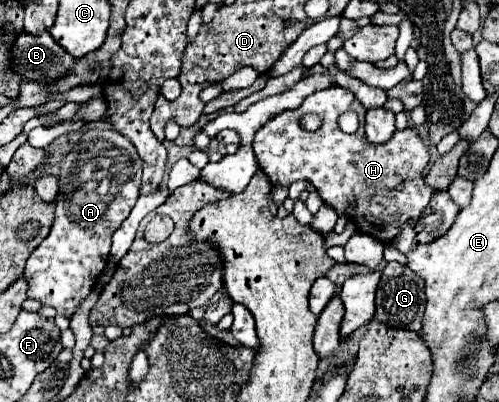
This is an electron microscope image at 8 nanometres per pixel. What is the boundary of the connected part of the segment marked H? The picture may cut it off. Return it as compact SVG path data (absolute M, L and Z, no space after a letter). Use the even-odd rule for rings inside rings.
M333 85L305 97L301 107L281 111L279 115L271 117L255 133L253 151L259 167L265 171L273 187L289 187L291 183L305 179L315 185L321 199L327 205L333 205L339 215L349 213L359 231L389 243L405 221L417 221L419 213L435 193L423 183L421 175L429 161L429 147L411 127L395 131L385 147L375 147L367 141L363 125L365 107L349 89ZM349 109L357 111L359 115L359 129L351 135L343 133L337 125L339 115ZM307 113L321 117L321 127L317 131L307 131L301 127L301 119ZM349 203L353 205L353 211L349 211Z

